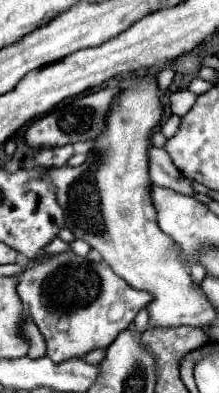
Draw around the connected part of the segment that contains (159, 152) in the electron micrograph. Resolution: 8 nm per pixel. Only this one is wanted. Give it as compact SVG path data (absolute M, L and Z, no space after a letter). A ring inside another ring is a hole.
M149 148L149 176L153 184L161 184L163 188L173 188L175 192L181 192L185 196L195 194L189 180L177 170L163 148Z

